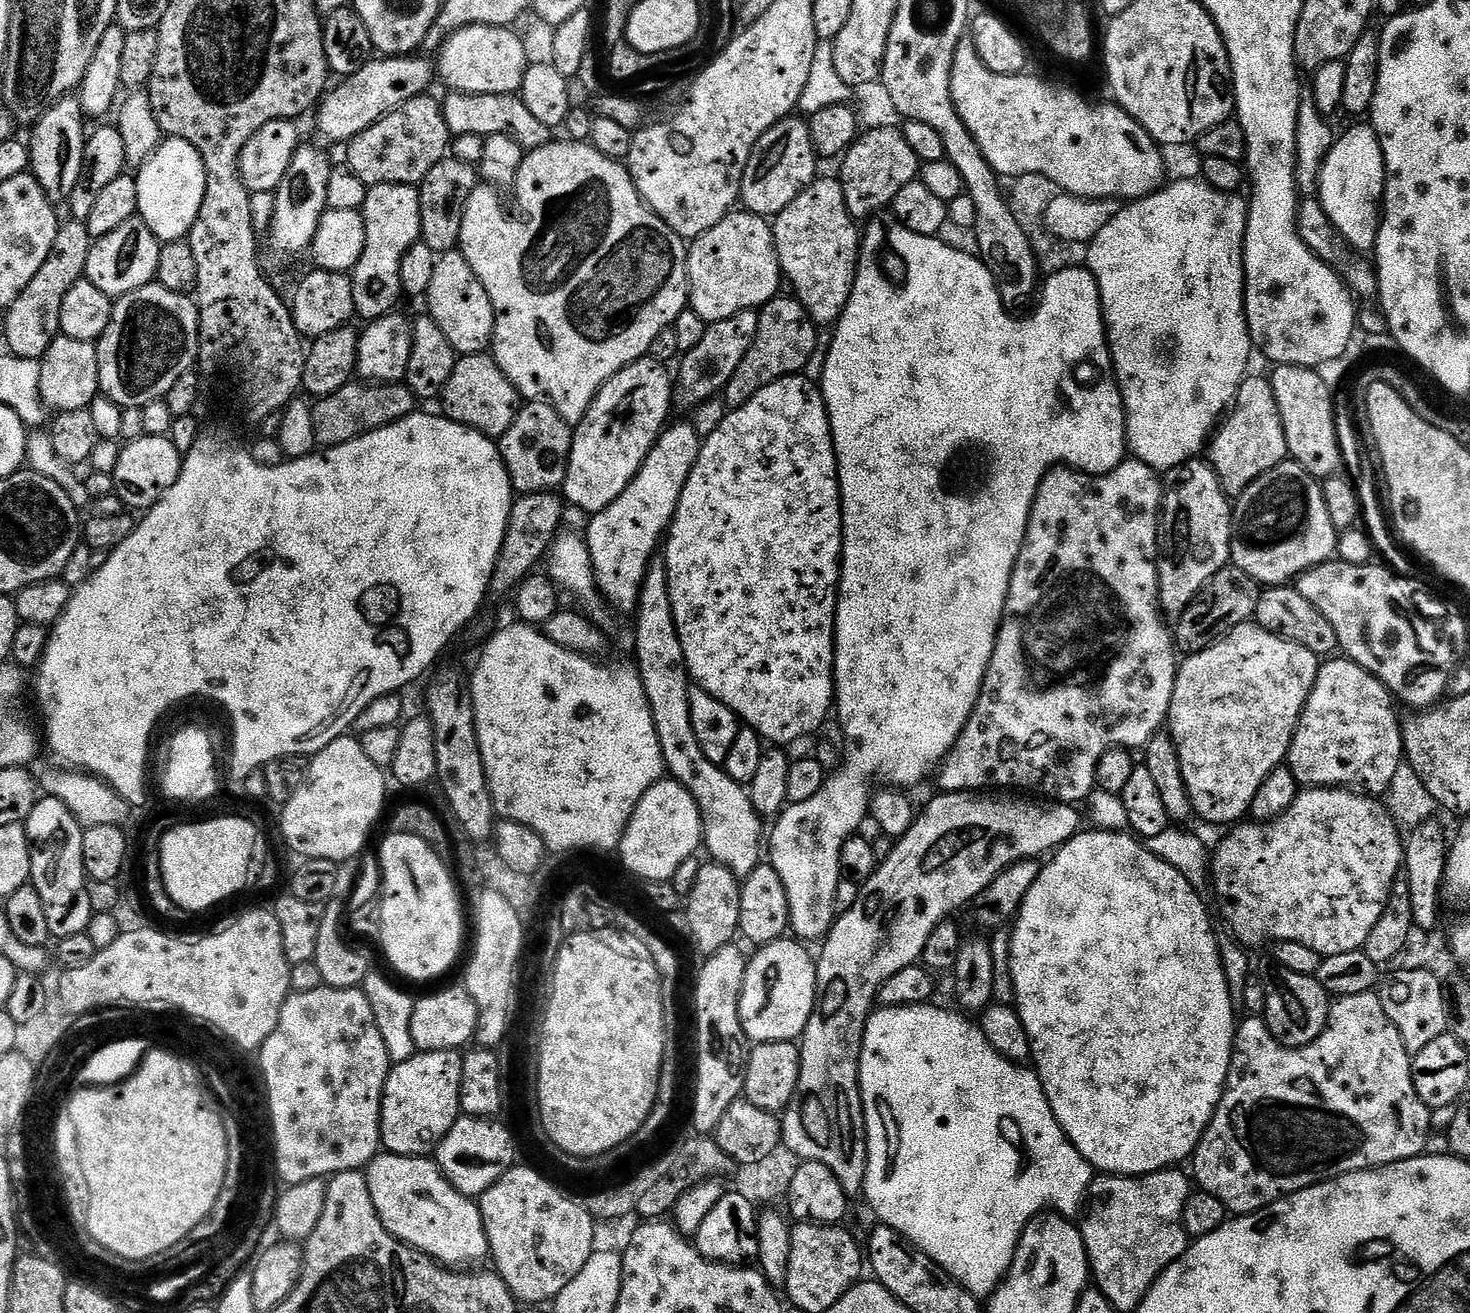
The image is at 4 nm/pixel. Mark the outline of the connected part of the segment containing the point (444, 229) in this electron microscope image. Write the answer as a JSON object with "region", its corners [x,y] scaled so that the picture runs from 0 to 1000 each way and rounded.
{"region":[[[308,120],[299,122],[295,129],[285,141],[286,183],[297,193],[311,191],[314,178],[314,166],[318,152],[325,142],[325,131],[320,125],[315,125]]]}

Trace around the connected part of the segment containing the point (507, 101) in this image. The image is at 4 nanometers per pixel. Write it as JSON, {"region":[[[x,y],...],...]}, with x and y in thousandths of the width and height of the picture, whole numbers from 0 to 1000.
{"region":[[[315,72],[305,72],[305,76],[301,77],[302,89],[305,101],[308,104],[316,103],[324,103],[329,105],[345,105],[350,110],[354,110],[357,114],[367,114],[373,109],[374,99],[369,96],[367,93],[359,84],[353,72],[347,73],[316,73]]]}

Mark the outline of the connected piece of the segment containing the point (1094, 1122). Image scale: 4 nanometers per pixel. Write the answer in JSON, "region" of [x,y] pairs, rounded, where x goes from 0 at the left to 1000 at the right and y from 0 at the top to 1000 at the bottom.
{"region":[[[739,632],[735,633],[731,637],[723,646],[720,647],[712,656],[710,660],[708,660],[707,668],[703,672],[703,675],[701,675],[701,678],[698,681],[697,686],[694,688],[693,697],[690,698],[691,711],[688,711],[687,721],[688,724],[688,750],[691,755],[691,764],[690,765],[692,771],[695,775],[695,781],[699,788],[699,793],[702,795],[701,810],[705,810],[703,814],[704,819],[706,820],[707,826],[710,829],[712,836],[714,839],[714,845],[717,845],[717,851],[720,851],[720,855],[722,858],[722,861],[727,864],[728,871],[733,874],[740,883],[741,887],[746,893],[753,894],[756,897],[778,897],[779,896],[785,896],[787,893],[799,890],[803,888],[805,883],[810,881],[814,877],[814,874],[816,872],[816,868],[819,865],[820,861],[822,860],[822,855],[824,853],[824,849],[827,848],[827,844],[830,842],[833,836],[833,829],[835,826],[835,816],[837,815],[837,809],[838,808],[838,797],[841,793],[841,784],[842,782],[842,768],[837,763],[837,754],[834,751],[834,742],[831,739],[831,733],[830,732],[830,716],[827,710],[824,708],[824,701],[822,698],[822,692],[816,686],[816,682],[810,676],[809,671],[805,666],[795,658],[794,654],[786,652],[783,649],[783,645],[779,644],[772,636],[764,634],[752,634],[750,632]]]}

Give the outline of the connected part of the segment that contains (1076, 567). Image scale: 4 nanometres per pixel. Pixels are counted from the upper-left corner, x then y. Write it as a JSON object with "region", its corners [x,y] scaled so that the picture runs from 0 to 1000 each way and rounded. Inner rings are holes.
{"region":[[[772,349],[765,350],[764,353],[761,353],[757,359],[754,360],[752,364],[748,364],[745,366],[746,372],[742,372],[740,369],[732,369],[730,372],[721,372],[719,375],[713,375],[710,373],[705,377],[702,385],[702,394],[699,395],[699,406],[697,411],[697,417],[694,420],[694,424],[691,429],[691,433],[688,436],[688,442],[686,450],[686,458],[683,462],[683,472],[680,475],[680,481],[678,484],[678,491],[676,498],[672,505],[672,510],[669,514],[669,521],[667,524],[667,531],[654,556],[654,559],[650,563],[650,567],[646,571],[638,585],[638,592],[639,591],[639,602],[642,605],[669,605],[671,600],[686,600],[688,603],[703,603],[705,606],[711,606],[713,609],[719,609],[718,612],[721,614],[735,614],[735,612],[742,607],[746,596],[746,585],[748,583],[748,577],[752,573],[757,571],[772,571],[778,570],[784,564],[786,563],[788,558],[794,552],[795,542],[799,532],[799,524],[800,522],[800,513],[801,511],[801,494],[799,490],[799,481],[797,478],[792,476],[790,464],[789,462],[789,433],[788,432],[788,400],[790,395],[790,382],[792,380],[793,372],[789,372],[789,366],[787,357],[783,356],[781,353],[777,353]]]}

